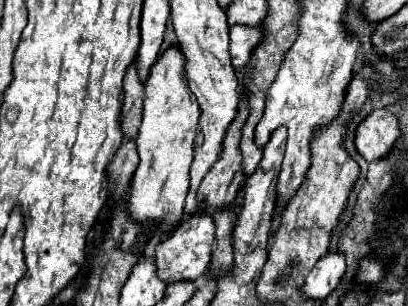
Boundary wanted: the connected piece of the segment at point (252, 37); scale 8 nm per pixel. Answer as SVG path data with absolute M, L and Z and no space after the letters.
M235 24L229 28L229 38L231 38L233 66L237 70L241 70L249 62L249 56L253 56L253 48L257 48L257 44L261 44L263 28L261 26Z

